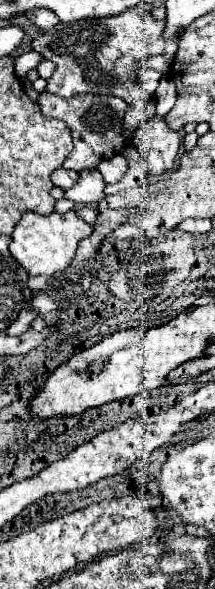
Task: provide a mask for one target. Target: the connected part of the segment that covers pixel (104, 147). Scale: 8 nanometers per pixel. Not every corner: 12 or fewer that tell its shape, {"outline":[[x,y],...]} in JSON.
{"outline":[[42,93],[42,113],[64,121],[74,171],[96,169],[130,141],[128,103],[116,95]]}

